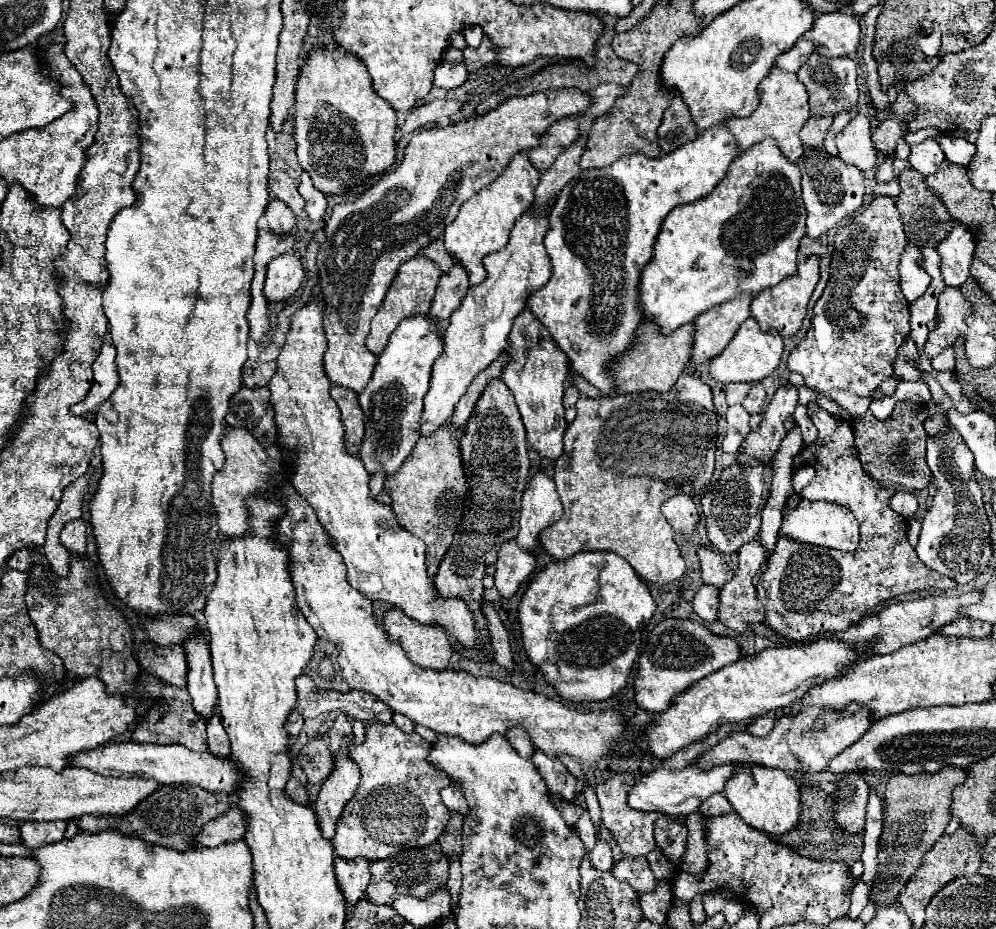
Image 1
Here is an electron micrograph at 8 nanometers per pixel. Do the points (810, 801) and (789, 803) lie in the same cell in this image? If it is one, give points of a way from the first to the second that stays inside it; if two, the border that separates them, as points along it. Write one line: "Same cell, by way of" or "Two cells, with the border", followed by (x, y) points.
Two cells, with the border (768, 835), (785, 834), (786, 832), (792, 831), (792, 828), (796, 827), (796, 824), (798, 823), (800, 817), (801, 810), (798, 778)

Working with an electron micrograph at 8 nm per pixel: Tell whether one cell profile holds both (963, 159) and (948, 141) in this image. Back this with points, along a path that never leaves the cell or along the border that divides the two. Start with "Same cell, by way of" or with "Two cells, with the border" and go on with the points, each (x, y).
Same cell, by way of (953, 152)

